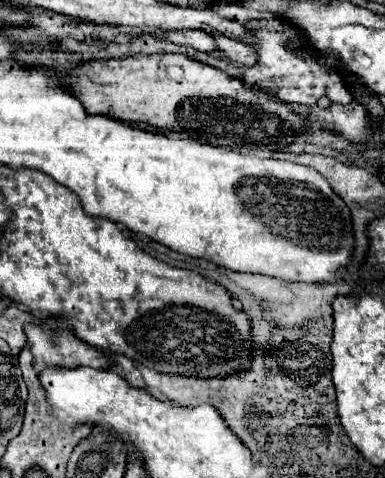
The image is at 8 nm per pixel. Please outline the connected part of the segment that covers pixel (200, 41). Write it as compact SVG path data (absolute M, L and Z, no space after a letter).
M170 31L170 33L160 33L158 37L166 39L170 43L188 45L188 47L194 47L194 49L206 51L206 53L212 53L218 49L214 43L214 37L204 31Z

